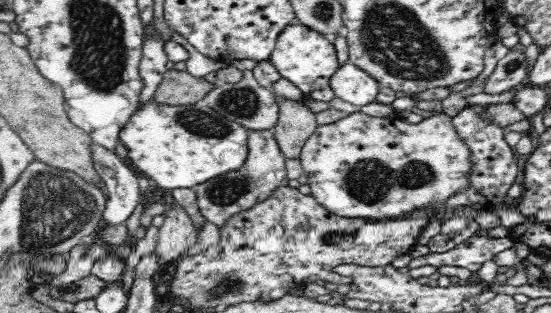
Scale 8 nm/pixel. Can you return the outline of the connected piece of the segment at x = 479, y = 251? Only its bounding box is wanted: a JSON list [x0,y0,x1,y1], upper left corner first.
[409,234,515,273]

